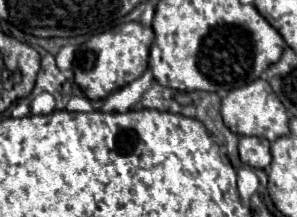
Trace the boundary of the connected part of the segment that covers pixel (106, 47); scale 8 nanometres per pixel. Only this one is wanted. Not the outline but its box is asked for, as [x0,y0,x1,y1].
[74,22,154,100]

